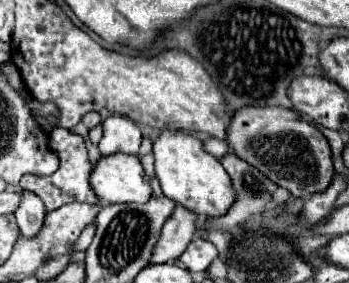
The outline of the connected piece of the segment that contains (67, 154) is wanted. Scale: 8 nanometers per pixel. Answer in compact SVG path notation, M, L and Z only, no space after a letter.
M55 129L49 135L49 149L59 157L59 169L49 175L49 177L39 177L39 175L25 175L19 185L25 191L31 191L35 195L41 197L41 201L45 203L47 211L57 209L63 203L69 201L85 201L85 203L97 203L97 195L93 193L93 189L89 187L89 173L91 173L91 163L87 159L87 149L85 149L85 141L81 135L69 131L69 129Z

